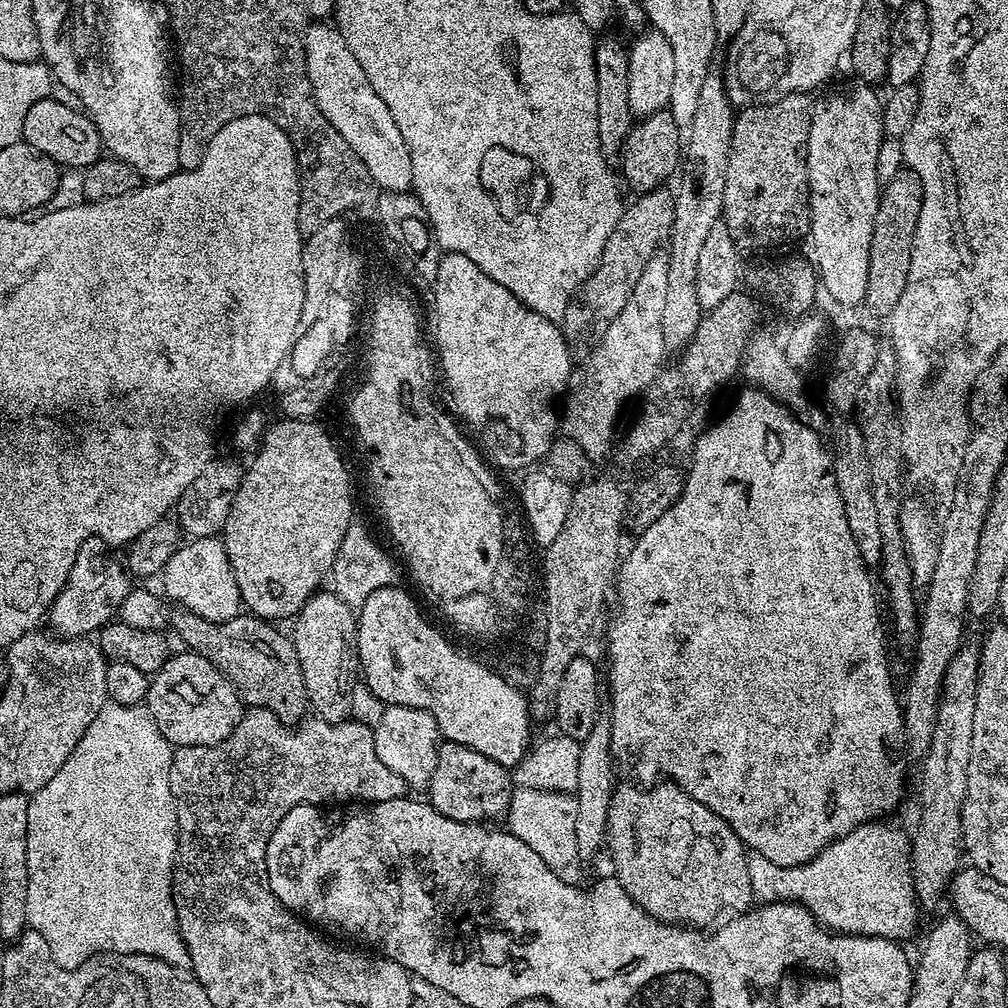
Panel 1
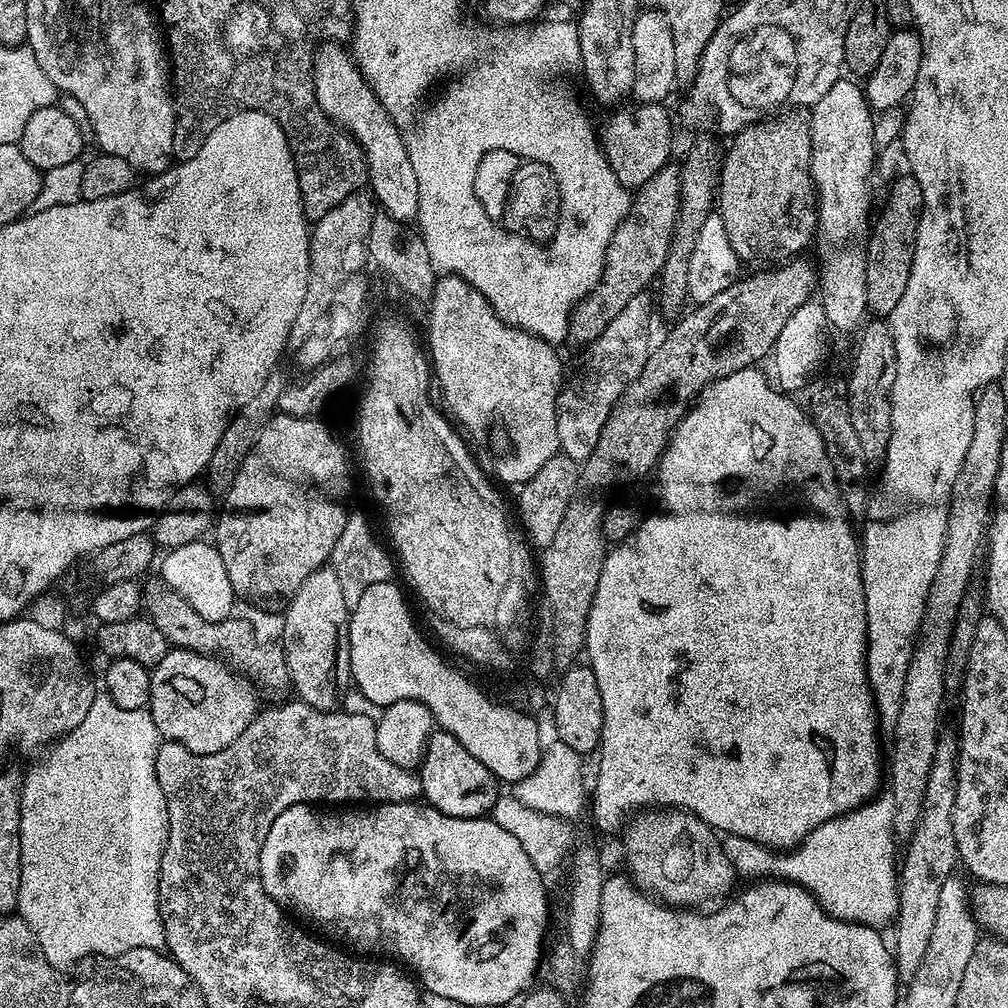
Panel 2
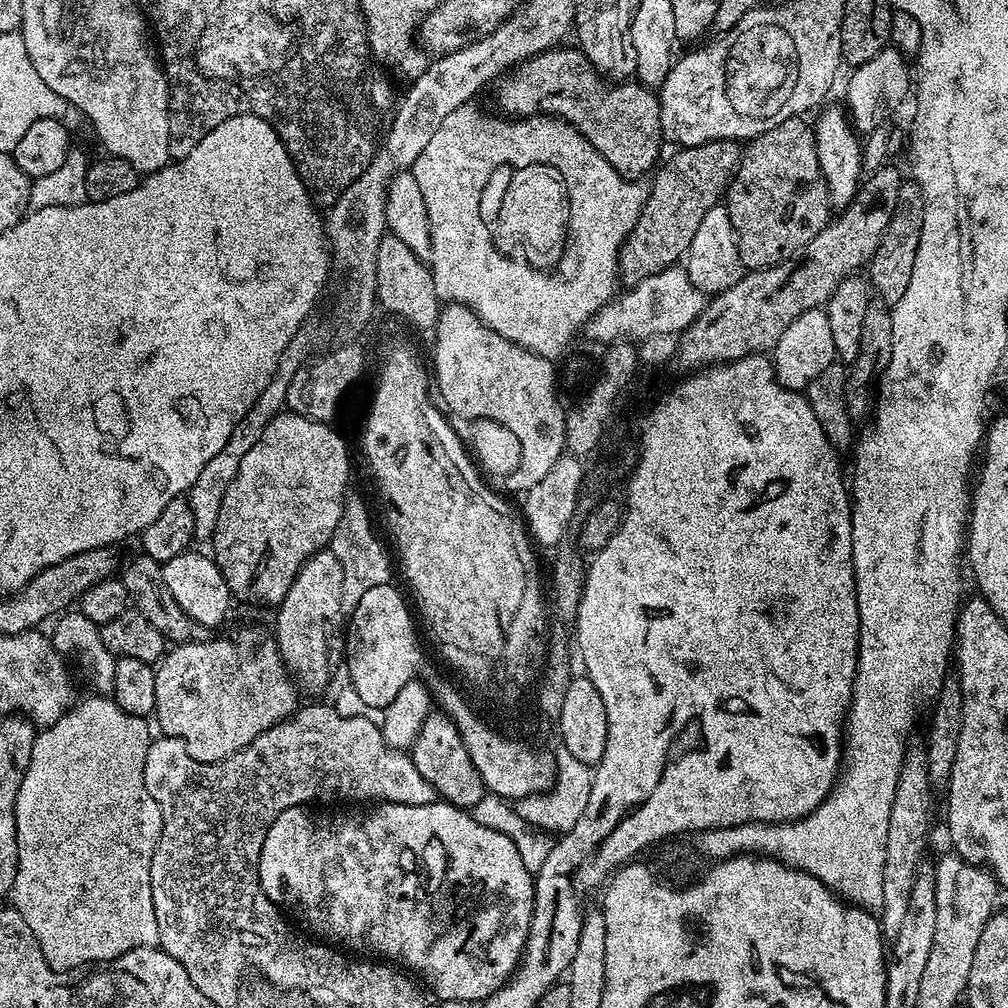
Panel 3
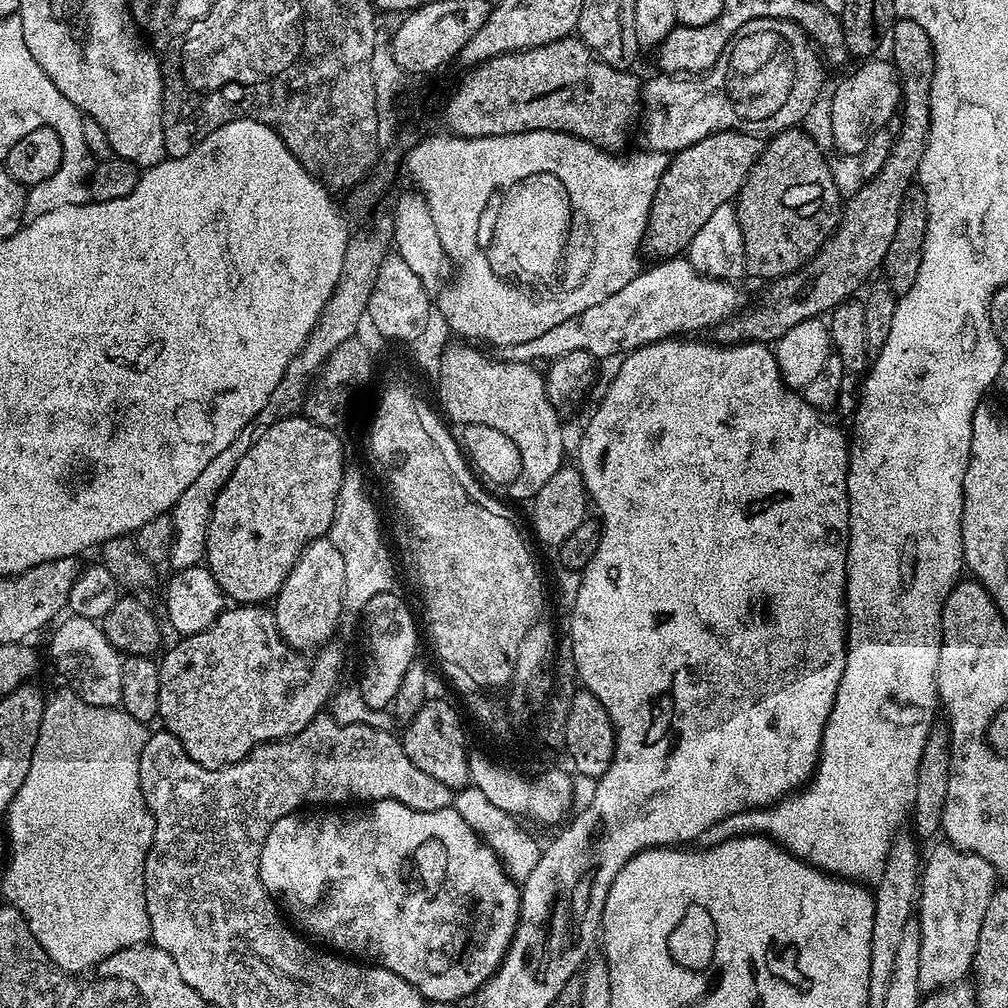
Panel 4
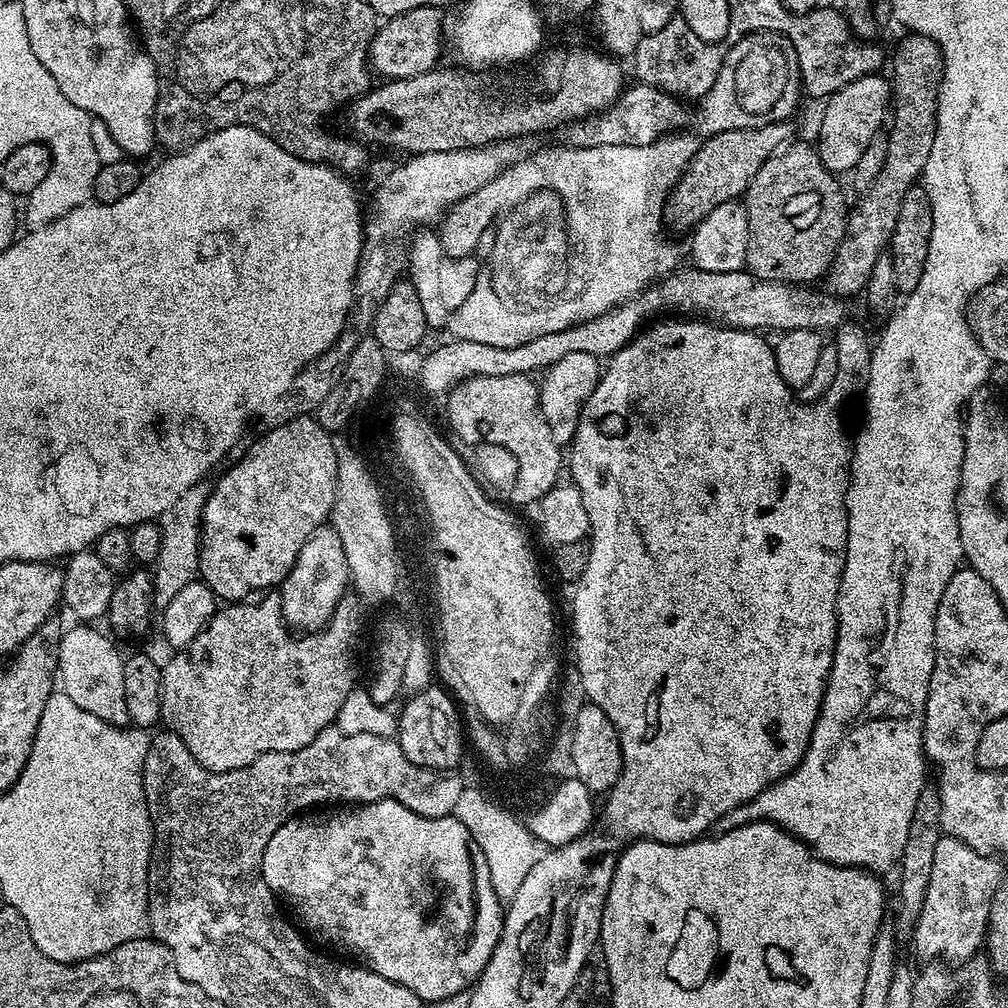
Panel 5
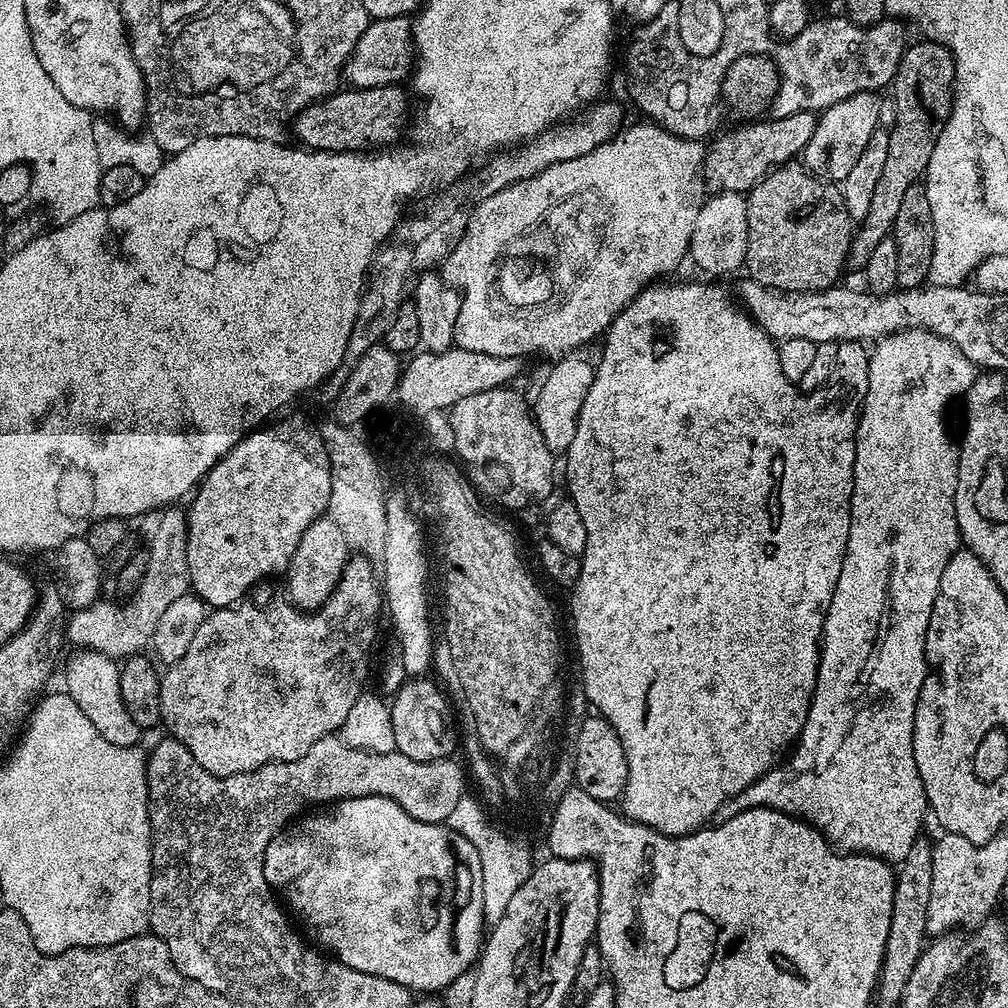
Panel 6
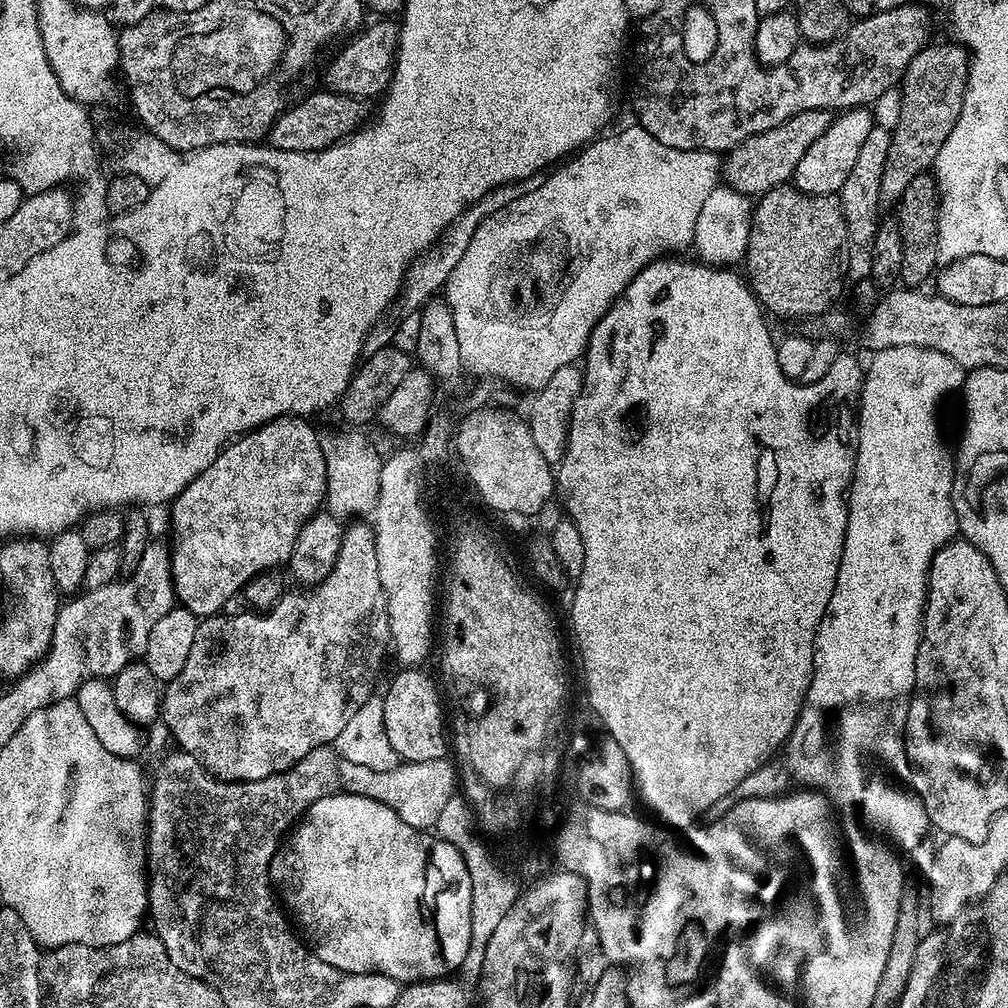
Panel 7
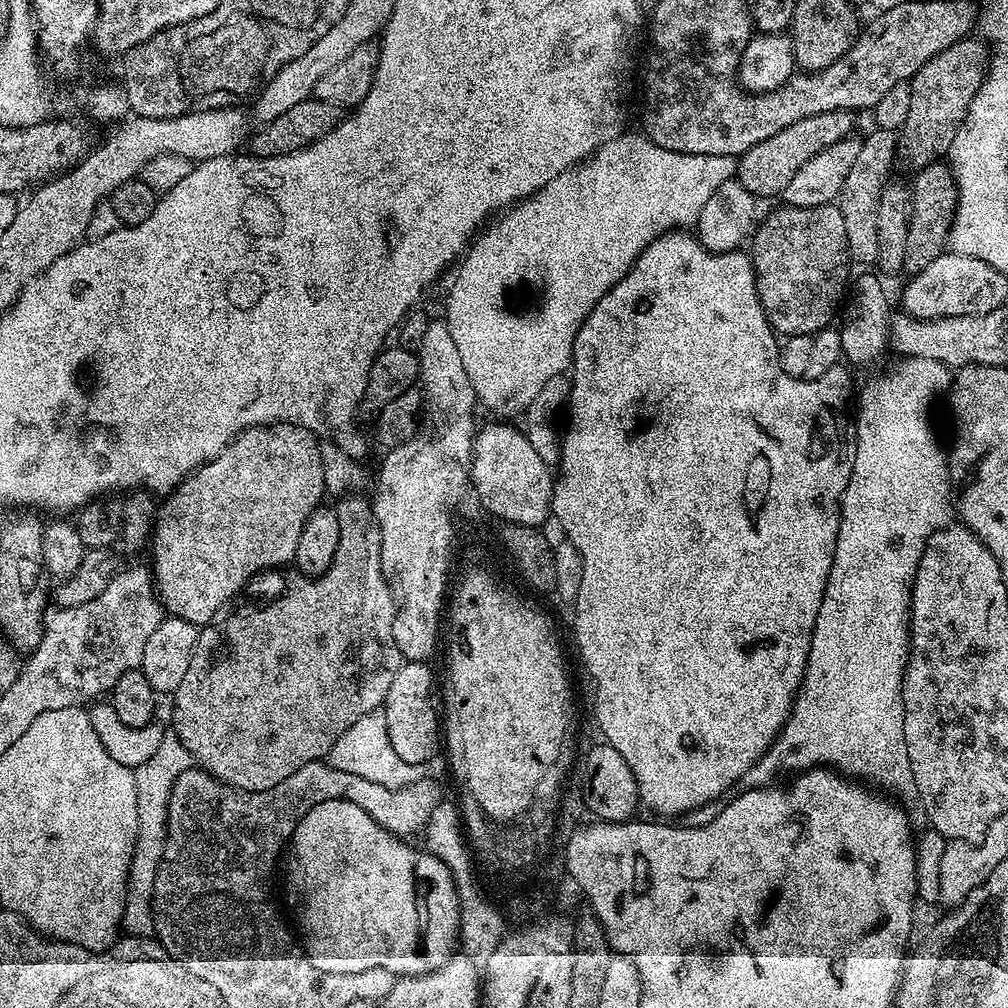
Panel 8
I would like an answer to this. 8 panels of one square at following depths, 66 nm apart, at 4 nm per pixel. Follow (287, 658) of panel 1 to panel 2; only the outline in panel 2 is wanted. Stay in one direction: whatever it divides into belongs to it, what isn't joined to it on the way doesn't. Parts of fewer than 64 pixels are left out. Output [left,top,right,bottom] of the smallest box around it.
[142,576,291,698]

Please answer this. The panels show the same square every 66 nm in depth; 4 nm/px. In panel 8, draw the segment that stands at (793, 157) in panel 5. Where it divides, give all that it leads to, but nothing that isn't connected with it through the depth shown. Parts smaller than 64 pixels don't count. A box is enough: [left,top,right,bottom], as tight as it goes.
[750,203,850,338]

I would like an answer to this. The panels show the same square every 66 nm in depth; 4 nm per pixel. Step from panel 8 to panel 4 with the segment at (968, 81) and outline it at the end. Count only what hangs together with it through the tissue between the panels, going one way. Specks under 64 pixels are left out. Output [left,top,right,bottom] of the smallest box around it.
[714,19,934,345]

